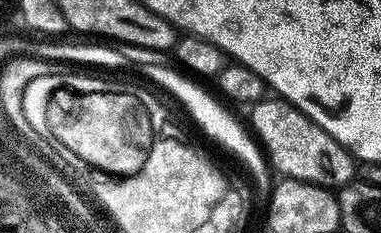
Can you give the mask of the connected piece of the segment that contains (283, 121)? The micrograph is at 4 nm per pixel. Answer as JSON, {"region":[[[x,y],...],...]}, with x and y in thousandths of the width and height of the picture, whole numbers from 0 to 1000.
{"region":[[[693,416],[677,442],[656,446],[656,558],[701,670],[703,704],[748,768],[777,768],[829,785],[845,803],[887,811],[934,764],[937,687],[900,618],[887,614],[843,536],[824,528],[751,425]]]}

